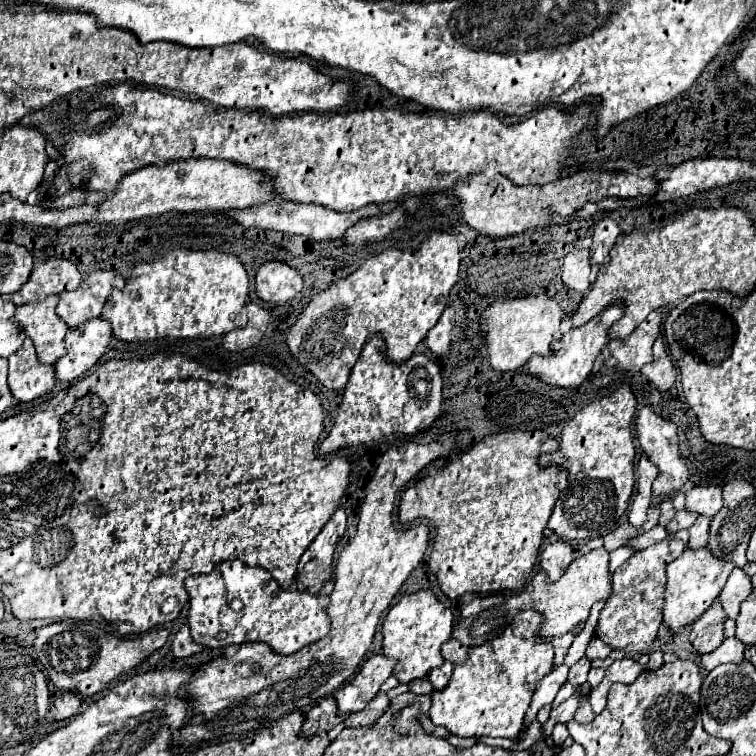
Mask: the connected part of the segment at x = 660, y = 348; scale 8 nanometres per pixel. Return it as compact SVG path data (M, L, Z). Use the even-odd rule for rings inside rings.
M658 337L656 345L654 345L654 361L644 365L642 375L648 377L658 387L658 391L668 391L672 387L672 383L676 381L676 369L668 357L662 337Z

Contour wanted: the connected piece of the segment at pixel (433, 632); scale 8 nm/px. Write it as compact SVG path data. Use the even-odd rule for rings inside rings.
M430 589L402 597L402 601L388 611L382 627L384 655L396 659L394 677L400 683L410 683L414 679L428 677L428 673L434 667L440 667L444 663L440 647L452 637L452 627L454 627L452 611L444 607Z

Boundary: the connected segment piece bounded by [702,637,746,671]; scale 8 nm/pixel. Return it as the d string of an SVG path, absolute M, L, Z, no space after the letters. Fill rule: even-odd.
M734 637L724 639L724 643L716 651L702 655L702 667L706 671L712 671L714 667L718 667L722 663L738 663L744 659L744 649L746 649L746 645L736 641Z

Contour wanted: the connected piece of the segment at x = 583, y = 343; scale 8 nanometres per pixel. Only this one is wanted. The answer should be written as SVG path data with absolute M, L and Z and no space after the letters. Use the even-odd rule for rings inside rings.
M614 303L610 305L604 313L596 315L592 321L588 321L586 325L578 327L578 329L572 329L568 331L560 343L552 345L552 353L550 355L534 355L522 369L524 373L532 375L532 377L538 377L542 379L544 383L548 385L554 385L554 387L562 387L562 389L578 389L590 375L592 371L592 365L594 365L594 359L596 355L602 351L602 347L608 343L608 329L612 327L614 321L618 321L622 317L622 305L620 303Z

